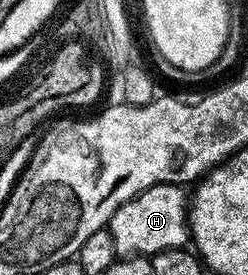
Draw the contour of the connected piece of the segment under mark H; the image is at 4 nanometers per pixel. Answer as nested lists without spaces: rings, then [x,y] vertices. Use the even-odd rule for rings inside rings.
[[[160,182],[139,192],[127,204],[115,208],[107,229],[115,240],[118,259],[161,254],[164,250],[182,249],[190,241],[189,203],[186,187],[175,182]]]

